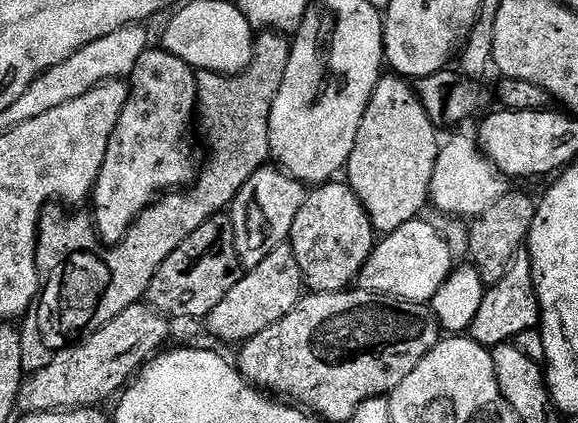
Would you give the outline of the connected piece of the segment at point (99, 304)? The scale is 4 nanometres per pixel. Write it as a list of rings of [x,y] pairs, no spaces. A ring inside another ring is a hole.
[[[264,30],[262,34],[255,40],[255,55],[252,63],[239,75],[222,75],[219,72],[199,71],[197,78],[199,81],[199,102],[197,104],[197,123],[203,126],[203,135],[207,138],[207,164],[200,166],[197,171],[197,178],[194,183],[190,184],[186,189],[172,191],[158,199],[154,203],[149,204],[142,211],[135,223],[127,230],[127,236],[121,242],[108,245],[99,238],[99,232],[95,230],[95,221],[90,214],[87,215],[66,215],[64,208],[59,205],[48,205],[44,207],[41,217],[39,218],[39,240],[37,241],[37,269],[39,270],[39,298],[27,312],[21,323],[21,334],[23,337],[23,353],[25,363],[28,368],[44,367],[49,365],[49,361],[53,361],[53,357],[58,351],[65,351],[68,347],[80,342],[84,337],[97,333],[97,329],[101,329],[105,325],[109,325],[109,321],[113,321],[113,317],[117,317],[117,313],[125,313],[125,309],[129,309],[129,305],[140,302],[146,296],[149,285],[153,281],[153,277],[157,273],[157,269],[161,269],[161,265],[165,265],[165,257],[169,257],[169,253],[173,253],[173,249],[177,249],[177,245],[181,245],[181,241],[185,241],[185,237],[189,237],[189,233],[193,233],[197,229],[201,229],[201,225],[205,220],[210,219],[212,215],[226,212],[231,206],[231,202],[239,195],[245,185],[245,181],[249,181],[249,177],[257,173],[263,167],[268,166],[271,156],[271,147],[269,139],[270,131],[270,114],[273,110],[274,98],[277,97],[278,89],[285,78],[285,71],[288,68],[292,40],[286,34]]]

